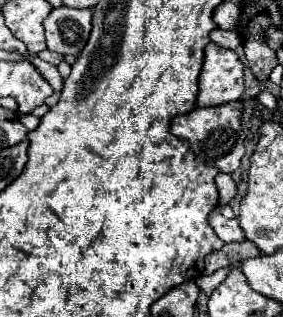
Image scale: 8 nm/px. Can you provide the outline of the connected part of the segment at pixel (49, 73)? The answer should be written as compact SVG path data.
M30 55L28 61L38 69L38 73L50 83L50 87L52 87L54 91L60 91L60 89L62 89L62 77L60 77L60 73L58 73L58 69L56 69L54 65L42 61L38 55Z

